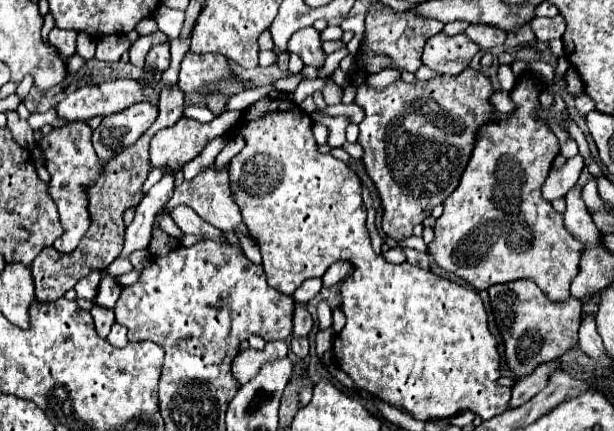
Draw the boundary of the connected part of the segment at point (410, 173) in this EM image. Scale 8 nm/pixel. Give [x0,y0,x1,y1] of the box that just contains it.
[355,68,493,240]

